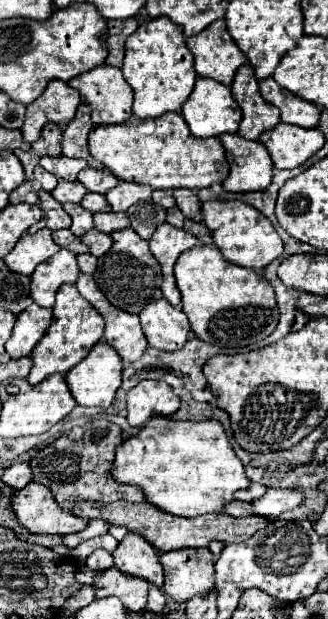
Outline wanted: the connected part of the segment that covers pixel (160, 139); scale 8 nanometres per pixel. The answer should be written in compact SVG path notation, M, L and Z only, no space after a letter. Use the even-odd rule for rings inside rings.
M167 112L151 120L139 120L131 116L123 124L97 126L89 134L89 152L119 180L147 184L159 190L201 190L215 182L223 182L229 174L229 164L221 140L195 138L179 112Z

